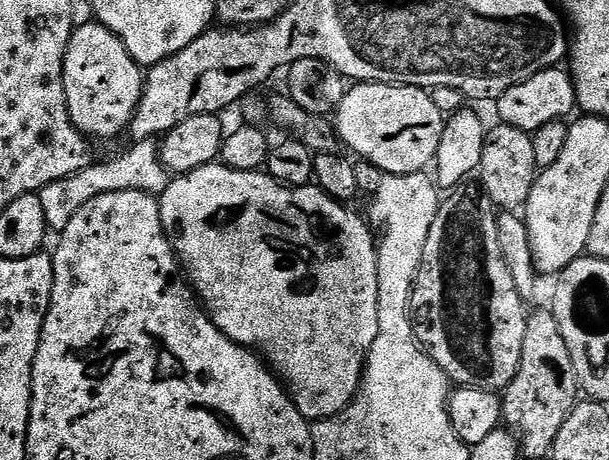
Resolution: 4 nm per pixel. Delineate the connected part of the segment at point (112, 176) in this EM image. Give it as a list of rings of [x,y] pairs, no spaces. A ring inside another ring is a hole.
[[[154,138],[135,141],[132,146],[118,158],[115,157],[103,164],[94,162],[65,179],[55,180],[39,191],[41,207],[45,212],[48,228],[55,233],[63,232],[69,220],[87,202],[91,202],[101,194],[113,191],[141,191],[154,197],[163,195],[170,181],[170,172],[163,166],[160,156],[160,144]]]

